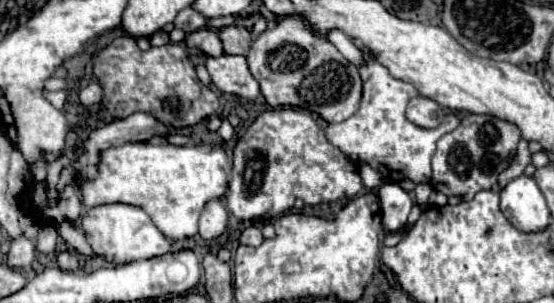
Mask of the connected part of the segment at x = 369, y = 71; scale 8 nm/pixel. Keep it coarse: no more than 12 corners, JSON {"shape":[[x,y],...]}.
{"shape":[[365,53],[361,107],[325,129],[389,183],[429,183],[435,129],[405,117],[417,95]]}

